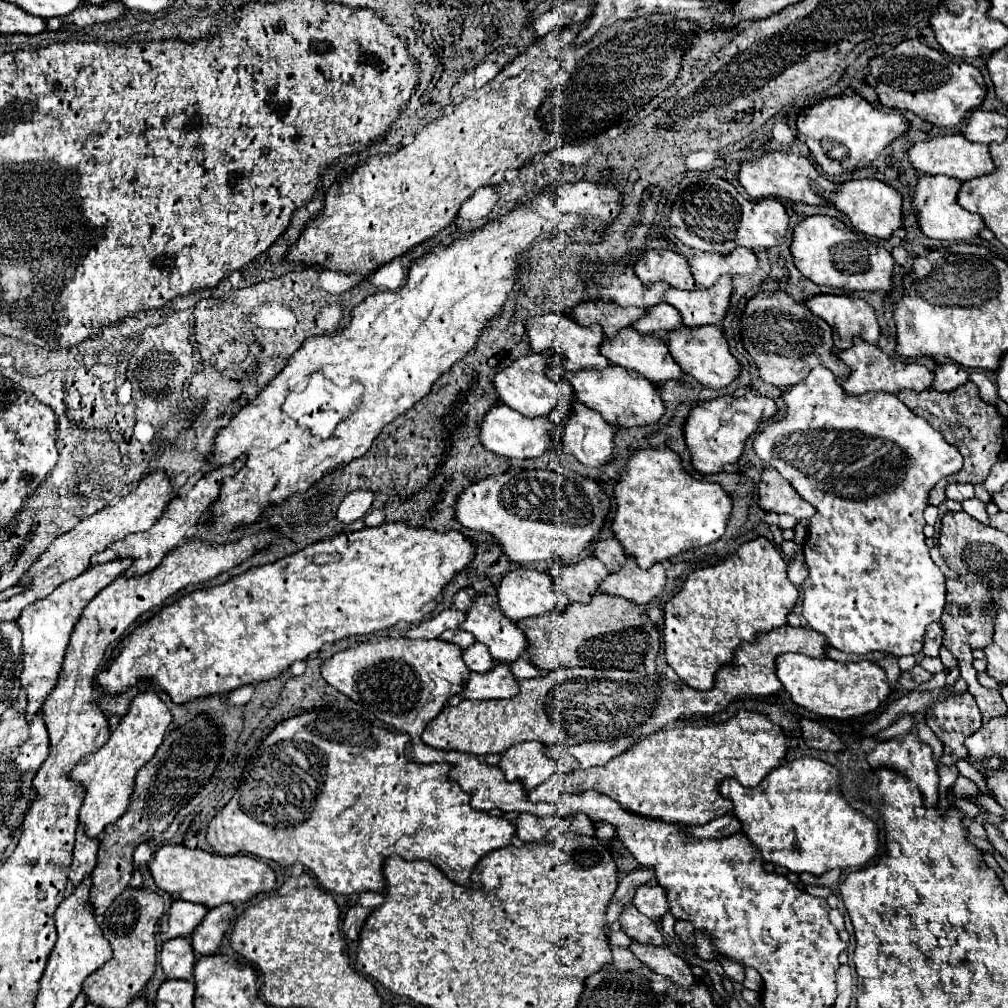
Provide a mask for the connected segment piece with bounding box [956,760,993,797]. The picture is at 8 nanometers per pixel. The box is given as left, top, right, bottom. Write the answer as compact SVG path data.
M960 760L959 762L957 762L956 766L959 770L959 773L975 782L981 792L988 796L993 796L992 792L987 787L983 776L979 773L979 771L977 771L973 766L971 766L971 764L969 764L967 761Z

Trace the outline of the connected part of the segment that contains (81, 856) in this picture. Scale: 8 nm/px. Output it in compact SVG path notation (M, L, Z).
M79 826L75 834L75 848L73 848L73 864L69 870L69 880L73 886L81 884L81 880L93 872L95 860L97 860L97 848L99 840L97 838L87 838L83 832L83 826Z

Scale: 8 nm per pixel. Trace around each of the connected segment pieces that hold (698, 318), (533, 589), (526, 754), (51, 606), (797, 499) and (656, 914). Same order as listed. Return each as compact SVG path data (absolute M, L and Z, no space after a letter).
M721 276L713 288L697 288L693 292L669 288L665 302L679 310L685 326L719 324L729 308L731 290L731 276Z
M517 568L503 576L497 588L499 608L515 622L529 616L541 616L555 606L567 606L567 598L553 590L553 578L547 572Z
M519 742L505 750L499 768L507 782L517 780L525 790L529 790L545 782L555 772L571 772L575 768L575 760L571 760L571 756L551 760L545 756L545 746L541 746L541 742Z
M113 560L99 564L95 568L89 568L81 576L61 584L61 588L55 588L45 600L37 600L29 604L21 616L17 618L17 626L23 634L23 674L21 674L21 686L27 690L27 718L33 720L33 716L41 710L41 704L51 694L51 690L57 684L61 664L65 658L65 650L69 646L71 630L77 624L83 608L93 600L93 596L109 586L125 568L129 568L131 560Z
M763 468L761 472L761 482L759 482L759 506L767 512L775 514L791 514L797 520L809 518L815 514L815 508L805 502L793 486L779 476L777 470L773 468Z
M657 882L643 884L635 890L633 906L647 918L661 918L669 910L667 892Z

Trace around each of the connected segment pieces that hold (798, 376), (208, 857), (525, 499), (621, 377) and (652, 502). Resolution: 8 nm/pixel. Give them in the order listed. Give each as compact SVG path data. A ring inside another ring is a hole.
M785 292L773 294L757 294L747 300L745 310L739 318L739 334L743 348L753 358L759 378L777 388L789 388L799 384L813 366L821 364L829 368L837 378L845 380L849 376L849 368L833 356L833 330L825 320L811 314L811 310L793 300Z
M167 844L155 852L149 864L149 872L159 890L171 894L173 898L189 900L215 908L219 904L245 904L257 894L267 894L275 886L275 872L263 862L247 854L219 856L205 850L191 850L183 844Z
M511 470L501 476L477 480L459 492L455 500L455 518L469 530L489 532L501 544L503 554L507 554L511 562L573 562L573 558L577 558L585 546L599 536L601 526L607 522L609 508L609 498L591 478L583 478L579 474L575 474L575 478L567 478L553 470Z
M609 364L603 370L579 370L565 374L567 382L573 386L575 398L587 408L599 412L611 426L631 428L631 426L647 426L655 424L663 412L663 400L657 394L657 388L639 372L629 372L621 366Z
M647 448L631 452L627 460L627 470L619 476L615 484L615 514L611 520L611 530L619 540L619 544L623 546L625 556L633 556L637 564L641 564L641 568L649 568L693 546L705 546L719 540L725 534L729 514L731 514L731 498L719 484L701 482L689 476L673 450Z

